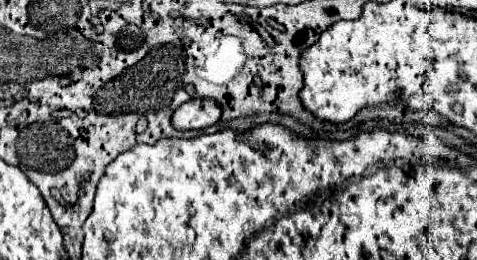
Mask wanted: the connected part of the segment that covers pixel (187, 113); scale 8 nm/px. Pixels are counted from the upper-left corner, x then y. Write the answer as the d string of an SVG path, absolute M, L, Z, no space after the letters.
M189 99L173 113L173 127L179 131L185 129L203 129L215 125L221 119L221 107L213 99Z

